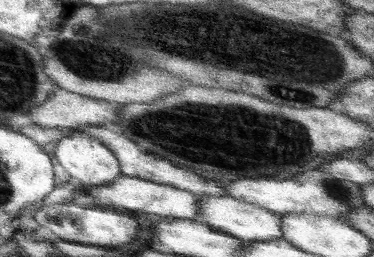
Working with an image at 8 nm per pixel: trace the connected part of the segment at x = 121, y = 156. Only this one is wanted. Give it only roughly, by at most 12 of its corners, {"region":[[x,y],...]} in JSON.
{"region":[[109,126],[83,128],[117,158],[121,173],[187,190],[197,197],[228,196],[167,160],[143,154]]}

